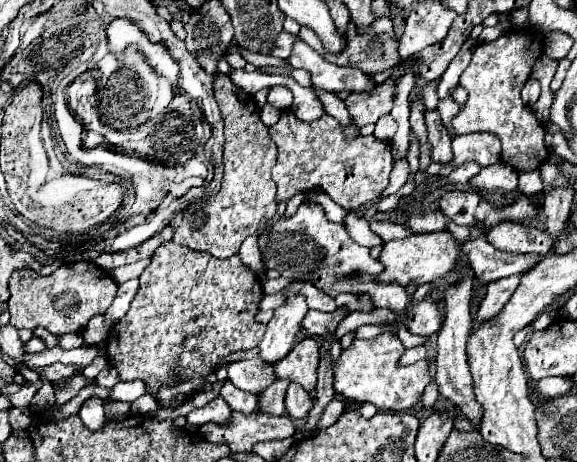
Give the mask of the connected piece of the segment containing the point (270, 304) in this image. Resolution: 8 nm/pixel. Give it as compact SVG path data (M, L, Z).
M275 293L275 295L265 295L263 297L263 301L261 301L261 309L263 311L267 311L267 309L277 309L277 307L281 307L283 303L285 303L285 295L283 293Z

